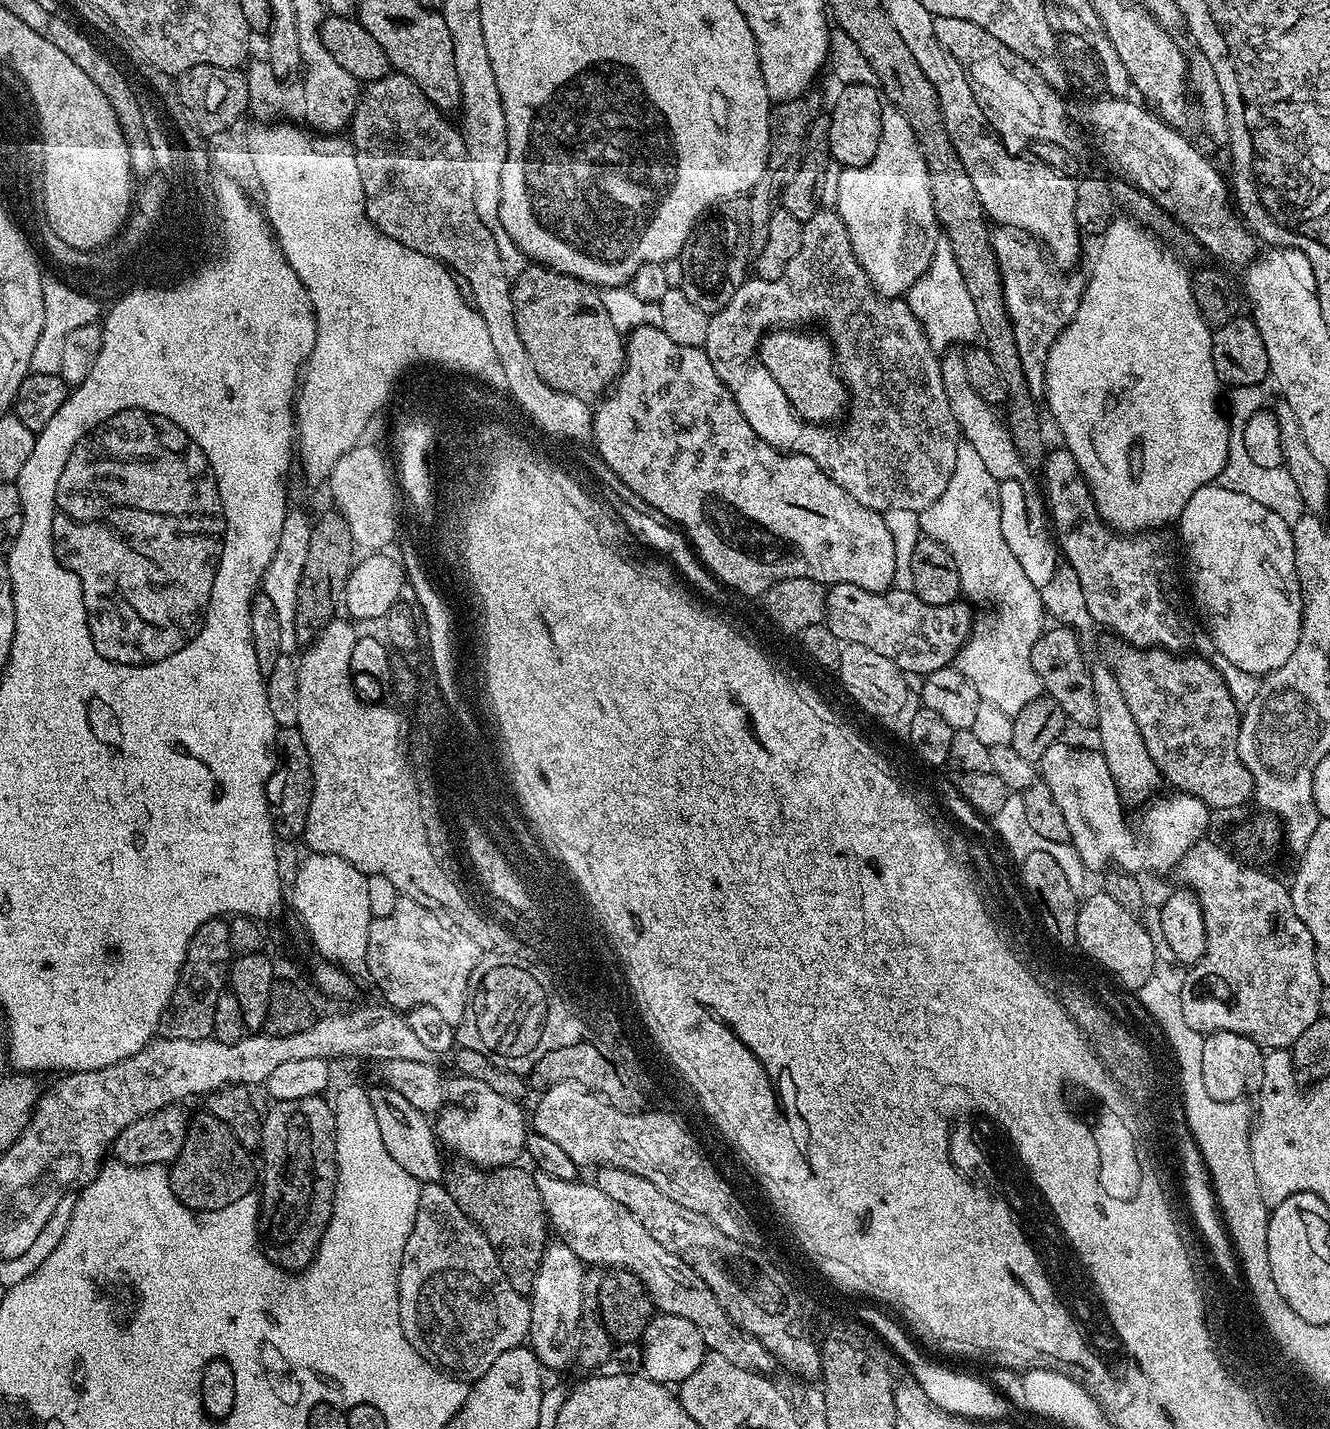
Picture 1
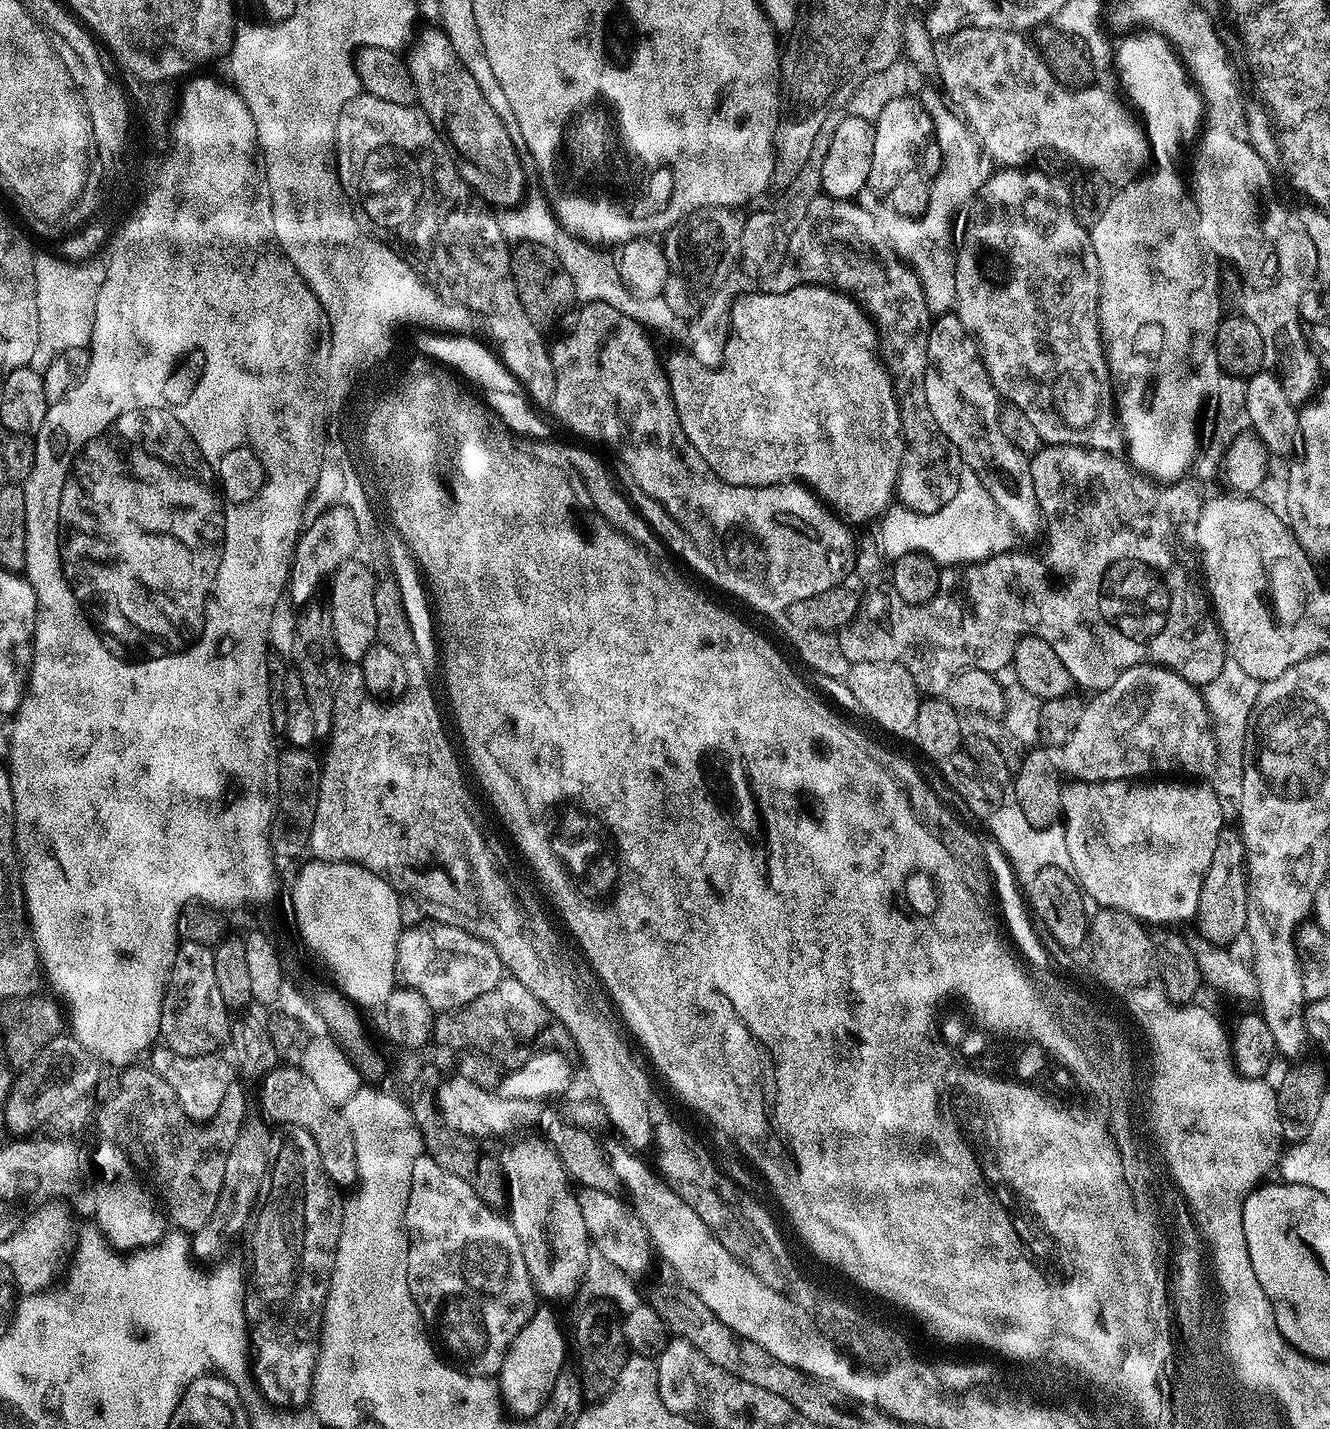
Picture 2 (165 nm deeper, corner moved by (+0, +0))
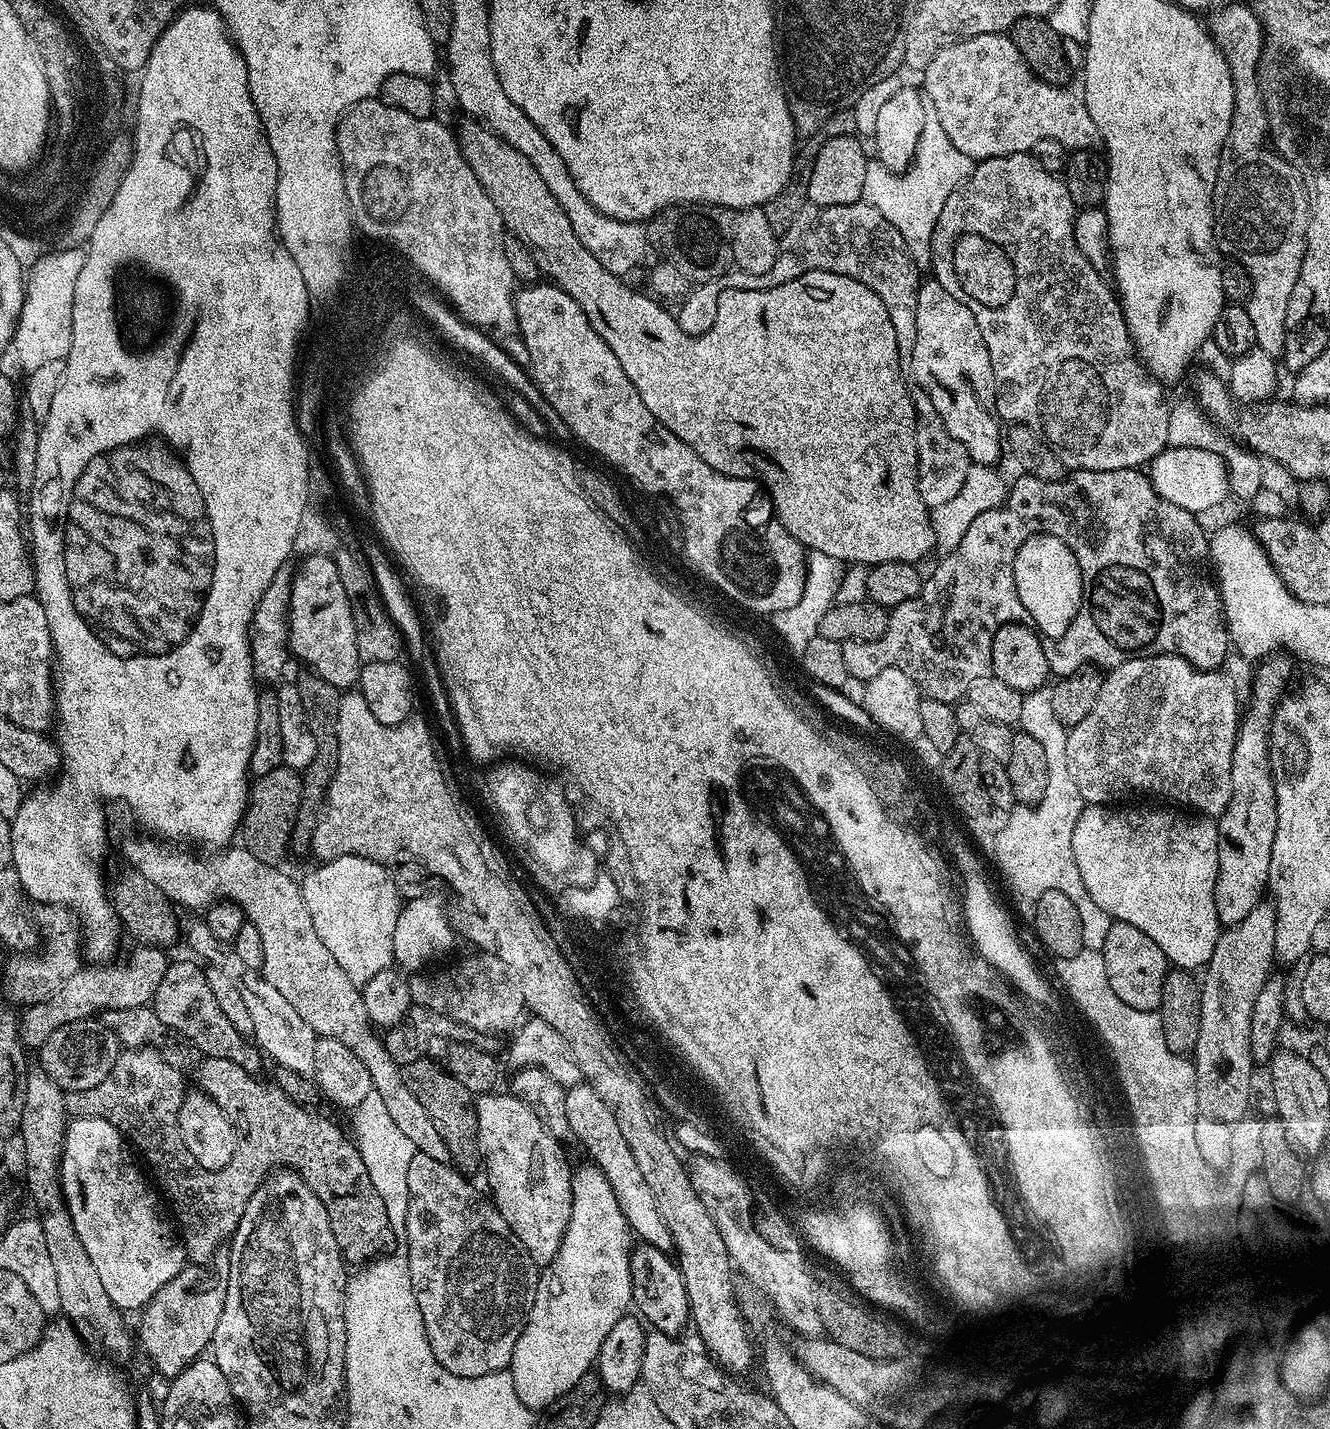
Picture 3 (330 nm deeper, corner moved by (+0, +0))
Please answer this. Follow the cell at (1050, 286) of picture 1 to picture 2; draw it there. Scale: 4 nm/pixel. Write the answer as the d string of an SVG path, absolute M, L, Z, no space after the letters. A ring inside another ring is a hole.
M1001 167L996 172L993 171L985 180L984 185L976 191L976 197L972 203L967 205L966 213L968 212L968 221L964 224L964 233L959 233L958 243L955 245L956 250L956 265L954 266L954 290L956 291L956 306L954 315L962 322L964 329L968 331L968 335L975 340L977 346L980 348L980 358L983 360L988 377L993 386L996 387L997 393L1007 403L1018 406L1018 410L1022 410L1022 414L1026 414L1027 420L1034 425L1034 430L1038 430L1041 441L1045 445L1050 444L1078 444L1081 446L1088 446L1093 443L1092 428L1096 432L1100 432L1103 428L1113 427L1114 424L1114 381L1111 373L1108 371L1108 360L1104 357L1104 343L1100 338L1100 271L1098 270L1098 254L1094 254L1094 246L1092 245L1092 238L1089 229L1083 228L1078 222L1078 218L1074 218L1074 206L1072 205L1072 193L1069 185L1063 179L1052 180L1046 174L1037 172L1035 170L1025 170L1023 167L1005 168Z

